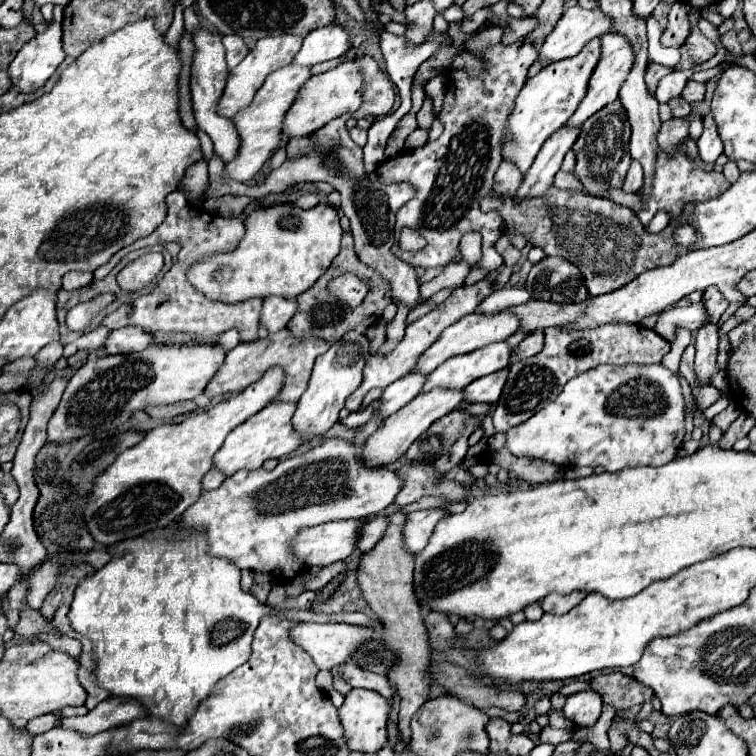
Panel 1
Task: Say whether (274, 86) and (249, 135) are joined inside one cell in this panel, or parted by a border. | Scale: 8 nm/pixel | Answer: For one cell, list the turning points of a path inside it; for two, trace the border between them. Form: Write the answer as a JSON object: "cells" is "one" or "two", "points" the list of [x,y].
{"cells":"one","points":[[266,114]]}

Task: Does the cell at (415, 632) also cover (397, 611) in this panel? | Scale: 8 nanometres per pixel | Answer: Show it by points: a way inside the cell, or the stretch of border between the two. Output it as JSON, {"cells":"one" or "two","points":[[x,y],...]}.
{"cells":"one","points":[[408,622]]}

